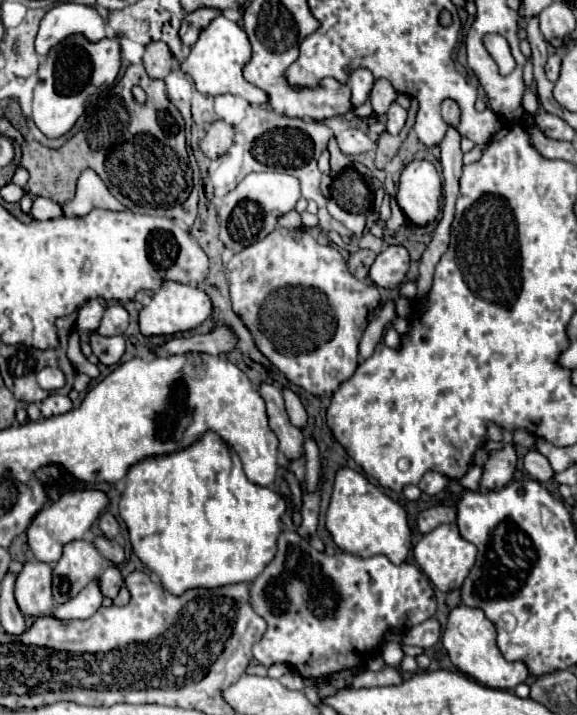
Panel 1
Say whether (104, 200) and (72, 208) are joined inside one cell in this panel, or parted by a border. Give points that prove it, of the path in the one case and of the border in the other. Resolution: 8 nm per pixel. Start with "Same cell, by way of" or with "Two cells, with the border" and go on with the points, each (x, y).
Same cell, by way of (98, 199)

